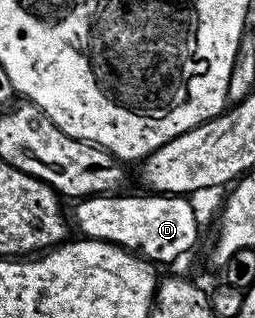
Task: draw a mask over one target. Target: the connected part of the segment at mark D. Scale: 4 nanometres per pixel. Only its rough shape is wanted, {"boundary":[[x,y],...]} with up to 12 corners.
{"boundary":[[118,193],[75,204],[85,238],[170,263],[196,243],[191,200]]}

